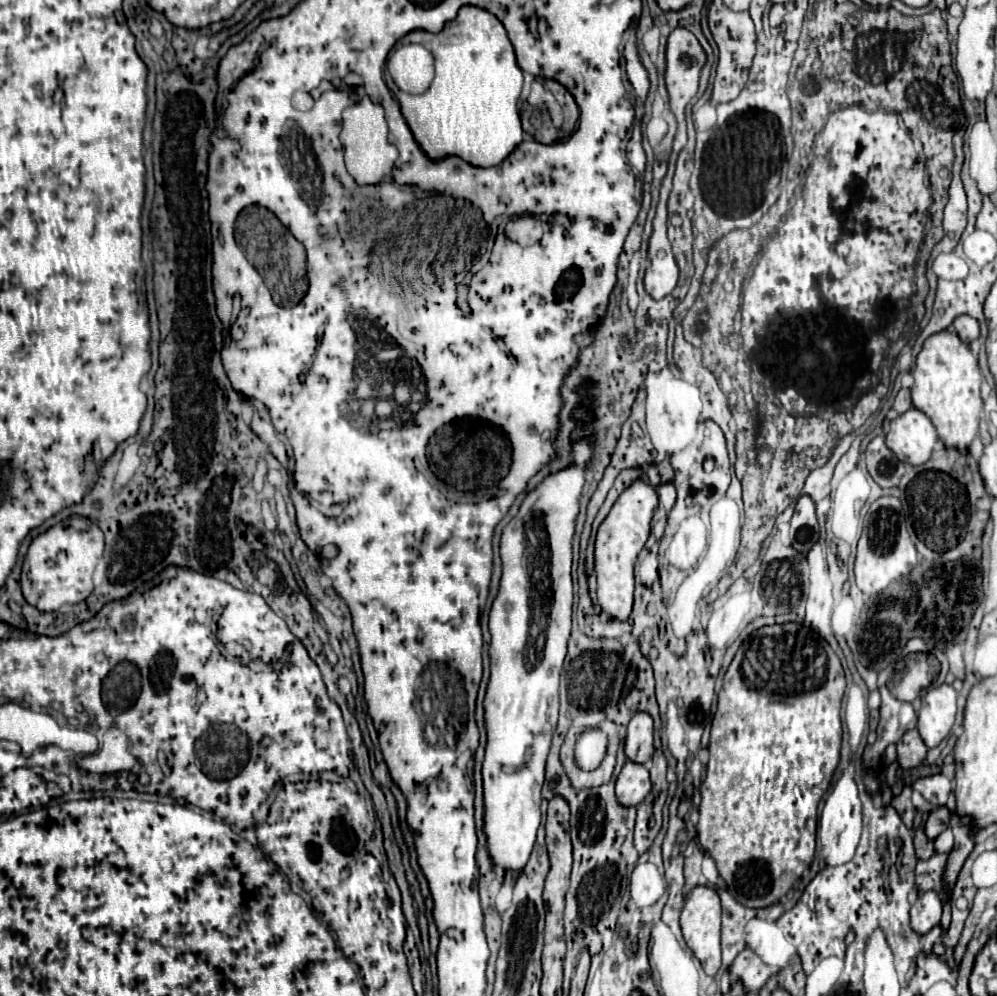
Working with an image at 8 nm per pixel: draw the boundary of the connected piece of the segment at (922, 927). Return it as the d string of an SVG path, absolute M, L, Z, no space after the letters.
M928 891L924 895L918 895L916 903L910 909L912 929L918 935L926 935L934 925L940 923L940 915L942 915L942 903L938 893Z

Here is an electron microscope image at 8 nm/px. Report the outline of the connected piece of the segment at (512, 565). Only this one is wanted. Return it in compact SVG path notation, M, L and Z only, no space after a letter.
M574 443L572 449L572 459L574 465L558 471L550 477L546 477L534 491L530 491L518 511L518 515L504 527L502 539L500 539L500 555L502 555L502 581L500 581L500 591L498 597L492 603L492 611L490 611L490 633L492 633L492 643L490 643L490 683L486 689L486 697L484 697L484 719L486 719L486 735L488 735L488 743L486 743L486 757L482 763L482 781L484 781L484 835L488 841L488 855L490 861L494 865L494 869L502 869L502 871L510 871L512 877L516 879L518 875L522 875L524 865L528 863L528 857L532 853L534 841L536 841L536 831L540 825L540 789L544 783L544 765L546 765L546 757L550 751L550 743L552 743L552 735L556 731L556 721L558 721L558 683L560 683L560 671L562 671L562 663L566 657L566 643L570 637L570 617L572 617L572 577L570 577L570 565L572 565L572 535L574 535L574 519L578 515L578 499L582 495L584 489L584 463L588 463L588 459L592 457L592 447L588 447L588 443Z

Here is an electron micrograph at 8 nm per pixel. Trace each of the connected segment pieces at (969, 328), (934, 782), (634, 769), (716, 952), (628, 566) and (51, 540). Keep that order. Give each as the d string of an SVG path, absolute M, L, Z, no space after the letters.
M960 315L954 323L952 323L954 331L958 333L958 337L964 341L964 343L972 343L978 339L978 321L970 315Z
M928 775L928 777L920 777L912 783L912 789L922 793L922 797L932 803L934 807L942 807L946 805L946 799L952 791L952 783L942 775Z
M626 761L616 779L616 799L624 807L636 807L650 793L650 773L644 765Z
M694 887L690 897L684 903L680 925L682 925L686 945L692 949L694 957L700 961L706 975L714 977L720 969L720 899L718 899L718 893L710 887Z
M646 481L632 483L614 503L608 517L598 527L596 535L596 577L598 577L598 605L604 613L618 621L626 621L632 613L634 597L634 561L650 535L650 519L658 507L656 489Z
M62 521L36 537L28 547L20 575L24 599L34 607L40 607L40 611L56 611L62 605L84 601L92 593L92 571L105 549L105 540L100 535L102 531L92 521L84 529L76 531L72 531L72 527L64 527Z

